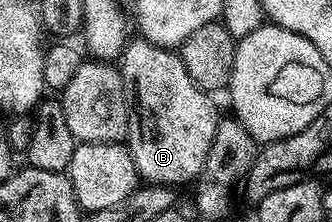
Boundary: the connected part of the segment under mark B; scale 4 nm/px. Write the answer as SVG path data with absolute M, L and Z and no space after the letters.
M141 36L135 39L135 42L134 39L127 41L117 63L130 108L128 149L132 160L139 175L147 183L175 188L181 187L181 182L193 183L206 166L208 148L212 148L212 136L216 136L219 111L214 111L214 106L210 103L211 95L201 90L192 80L192 76L188 76L188 68L184 68L181 53L146 42Z

